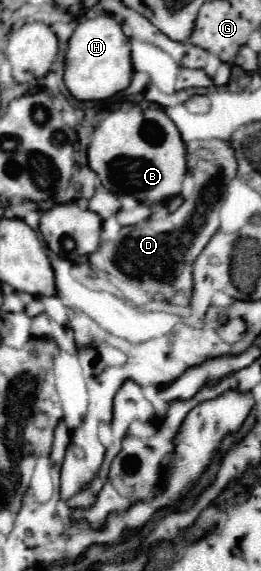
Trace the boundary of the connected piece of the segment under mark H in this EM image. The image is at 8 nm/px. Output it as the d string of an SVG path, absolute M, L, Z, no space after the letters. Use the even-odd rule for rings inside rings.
M96 16L76 26L66 52L64 82L76 100L106 100L128 88L132 78L130 44L112 16Z

